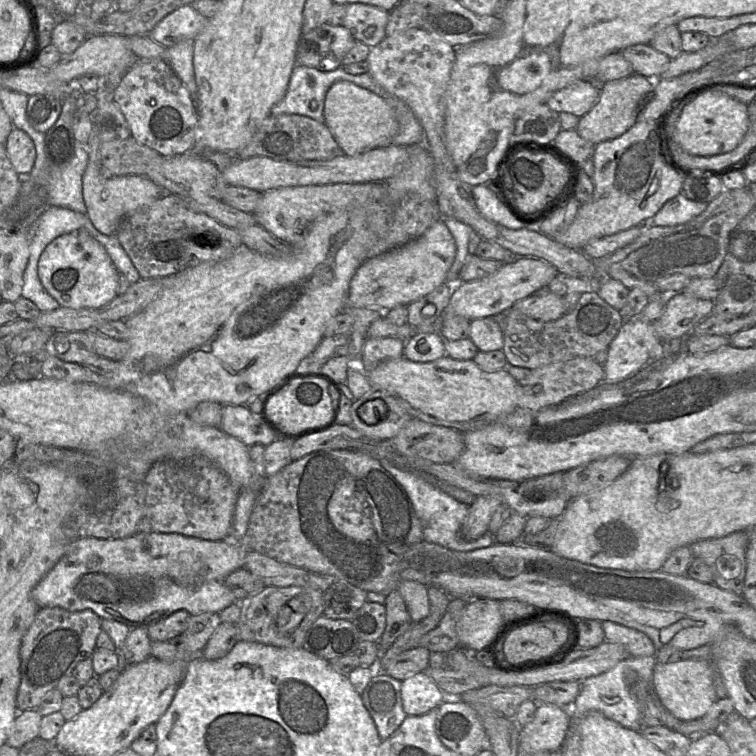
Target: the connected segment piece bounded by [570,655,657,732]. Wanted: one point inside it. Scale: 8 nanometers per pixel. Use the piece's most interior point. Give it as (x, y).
(611, 693)

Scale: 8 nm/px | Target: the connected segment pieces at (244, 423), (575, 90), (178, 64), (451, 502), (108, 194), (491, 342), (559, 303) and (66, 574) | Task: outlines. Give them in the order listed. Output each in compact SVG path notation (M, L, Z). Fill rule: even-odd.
M223 405L220 428L239 439L248 447L255 444L267 446L277 439L293 439L270 425L260 412L254 414L246 405Z
M578 80L554 92L545 104L559 113L582 117L596 104L600 88L601 85L595 85L591 80Z
M186 39L167 48L167 63L188 89L195 104L197 92L193 68L194 40Z
M387 459L379 460L382 467L402 486L417 517L423 523L423 540L455 551L473 551L492 545L494 537L488 533L476 540L465 541L459 536L459 529L466 518L469 505L457 501L421 477L396 467Z
M99 138L90 139L86 145L88 165L83 175L83 198L87 215L95 228L105 235L116 235L121 221L130 213L149 206L163 195L172 194L148 179L146 176L127 175L105 177L101 172L101 155L98 152Z
M494 316L470 321L468 338L482 352L502 350L504 346L503 330Z
M551 292L543 296L530 295L517 301L512 307L530 318L543 322L557 320L567 312L564 297Z
M152 531L124 538L78 537L69 543L65 554L33 588L32 597L40 608L91 610L101 619L122 622L130 628L147 627L178 610L185 610L190 615L220 613L238 601L225 585L225 579L231 572L243 567L246 553L243 544L228 539L208 540L179 533Z

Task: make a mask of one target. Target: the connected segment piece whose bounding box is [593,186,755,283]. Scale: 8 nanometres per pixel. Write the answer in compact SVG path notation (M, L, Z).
M747 186L742 189L724 189L708 203L700 215L689 222L676 226L648 224L641 235L629 245L593 260L600 276L604 278L609 278L607 270L614 264L650 283L675 273L690 279L711 278L716 275L723 262L731 232L754 208L755 199Z

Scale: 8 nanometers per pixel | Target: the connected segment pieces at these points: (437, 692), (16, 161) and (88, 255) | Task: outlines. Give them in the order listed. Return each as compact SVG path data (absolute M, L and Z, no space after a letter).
M423 672L402 681L401 699L407 716L420 716L437 709L447 696Z
M13 128L6 142L6 150L19 175L28 175L32 171L36 160L36 148L27 133Z
M76 230L51 241L38 261L39 278L61 307L98 309L119 294L119 271L104 246L86 230Z

